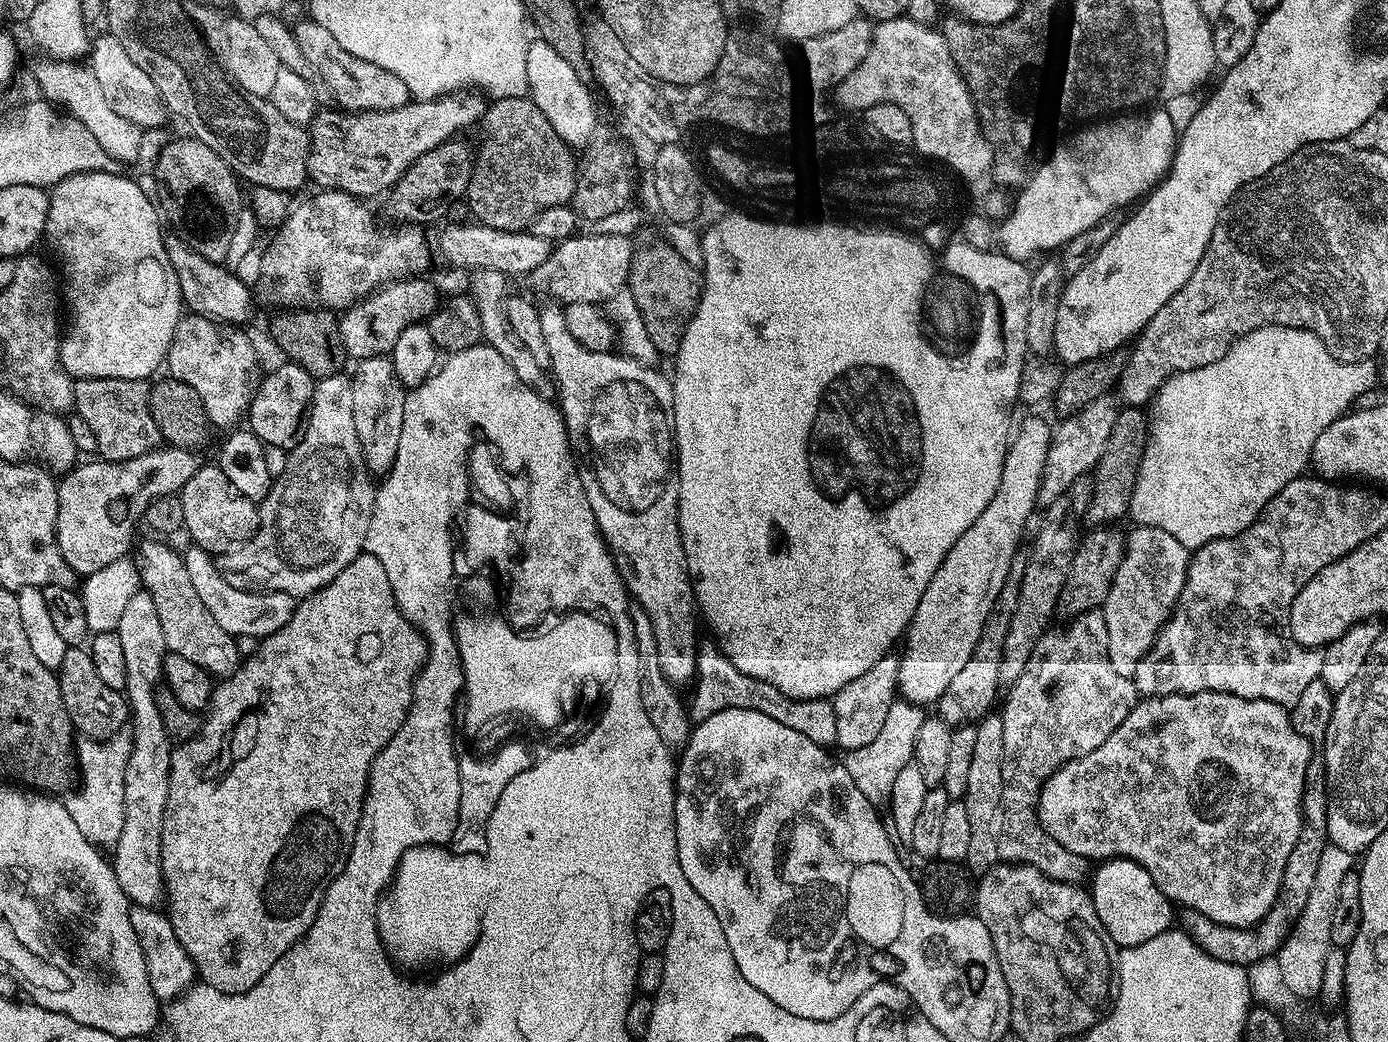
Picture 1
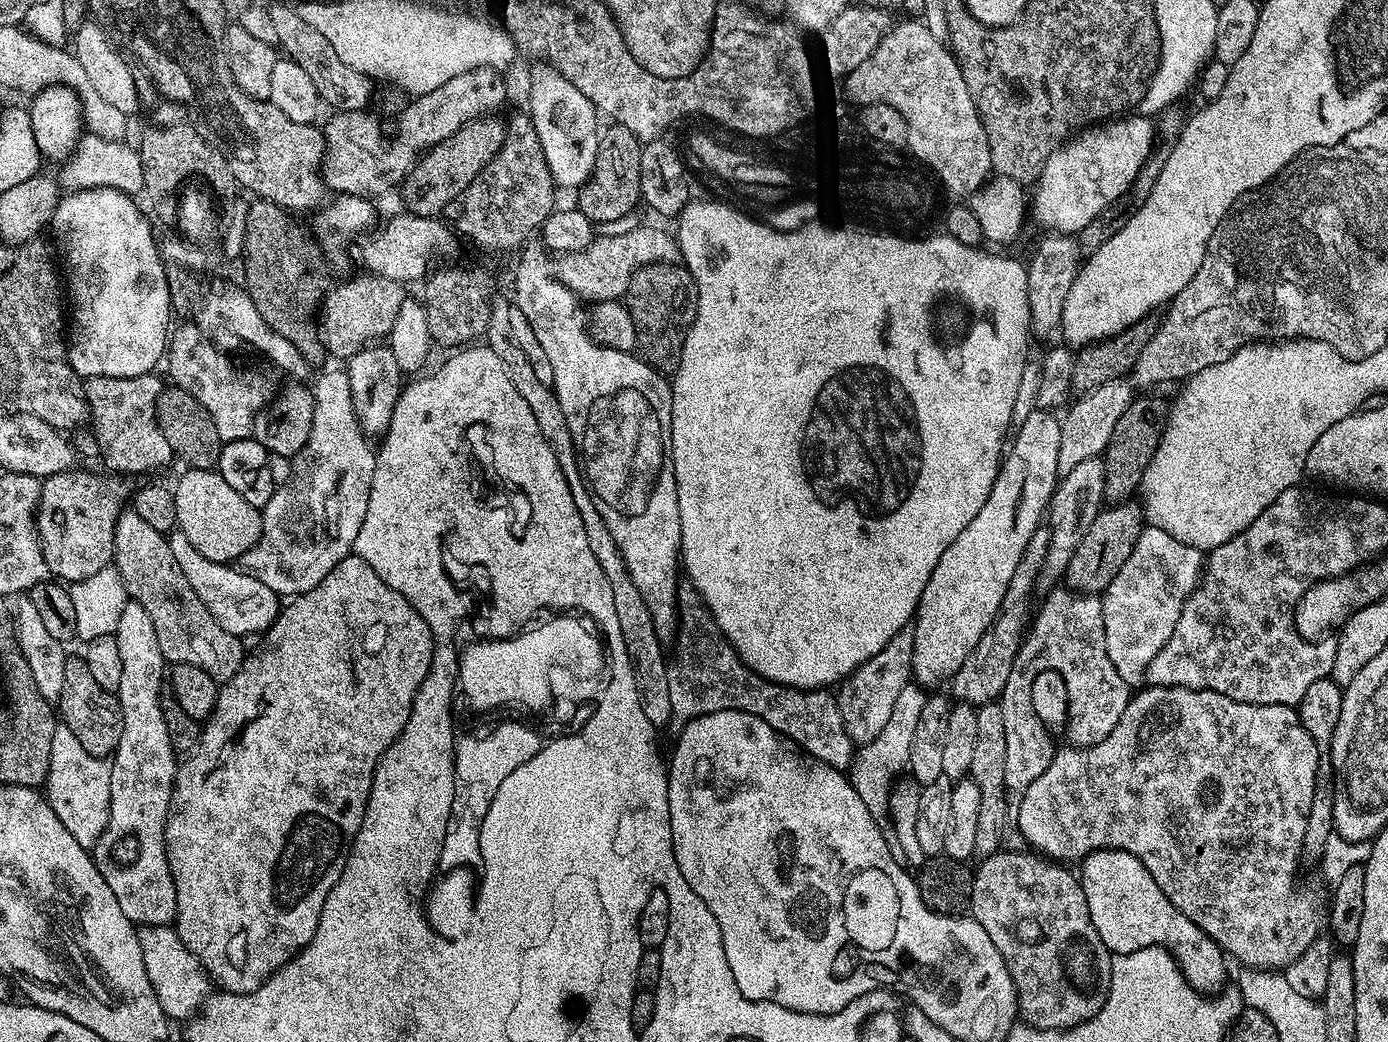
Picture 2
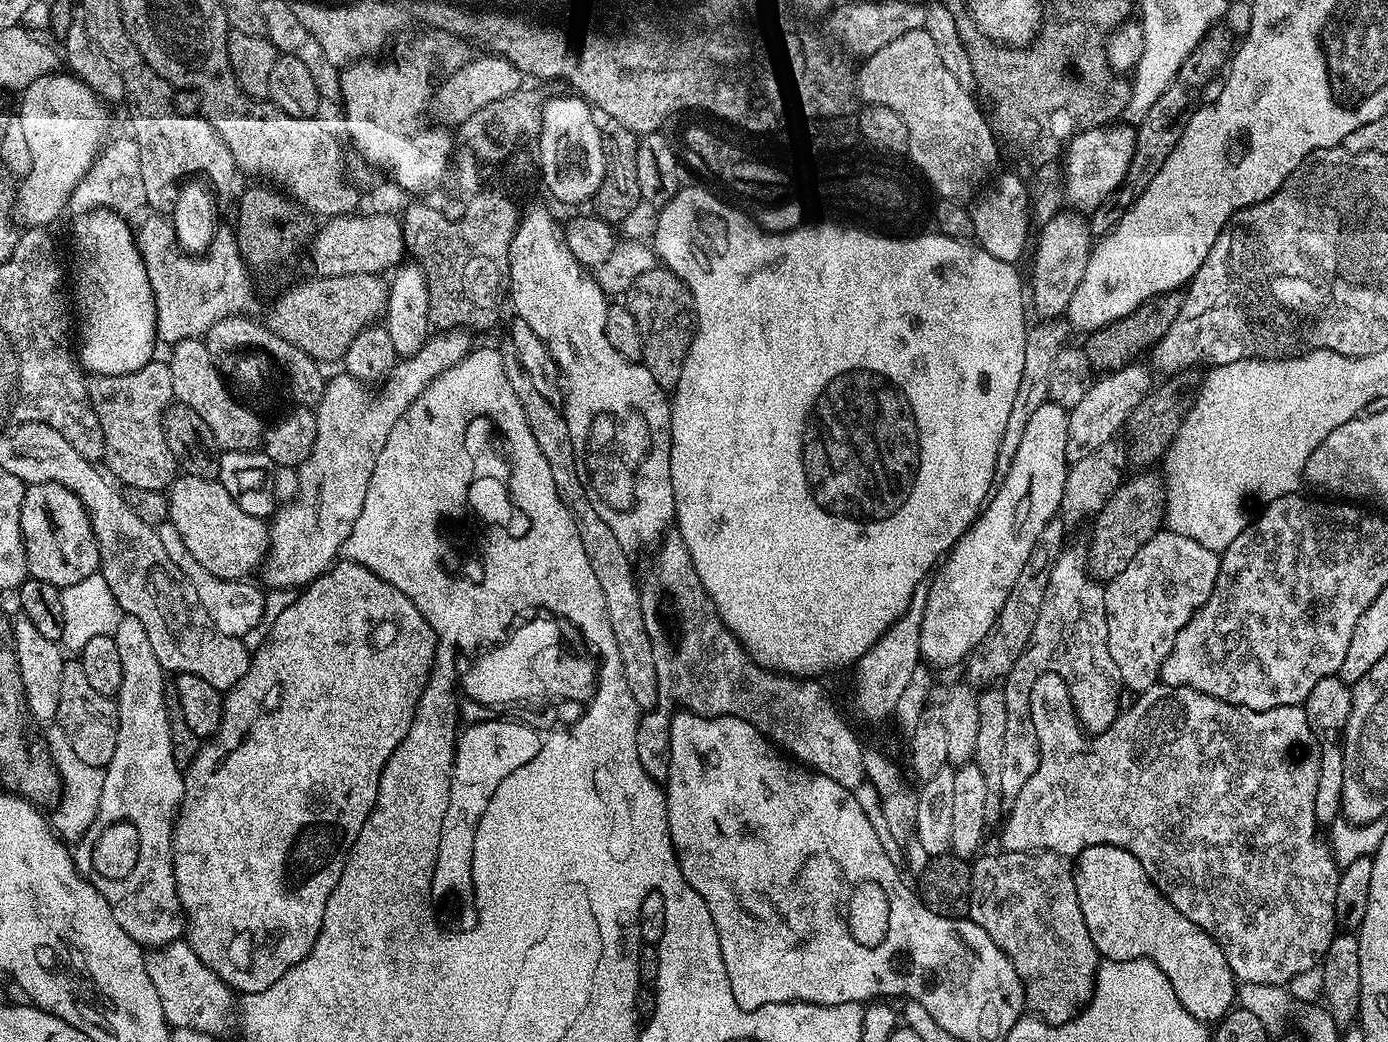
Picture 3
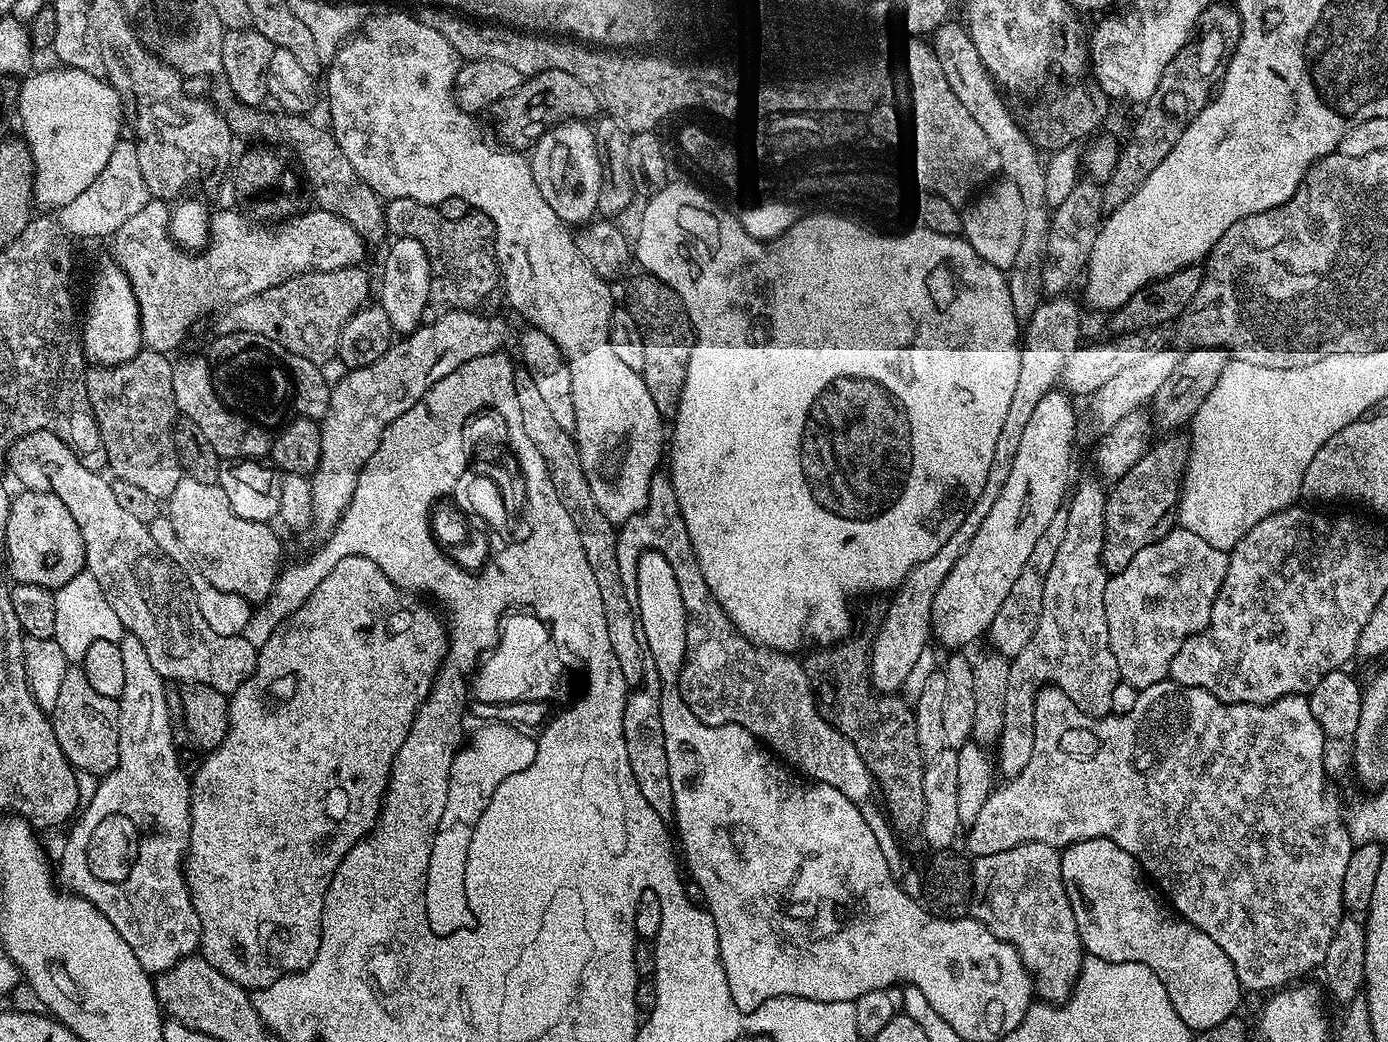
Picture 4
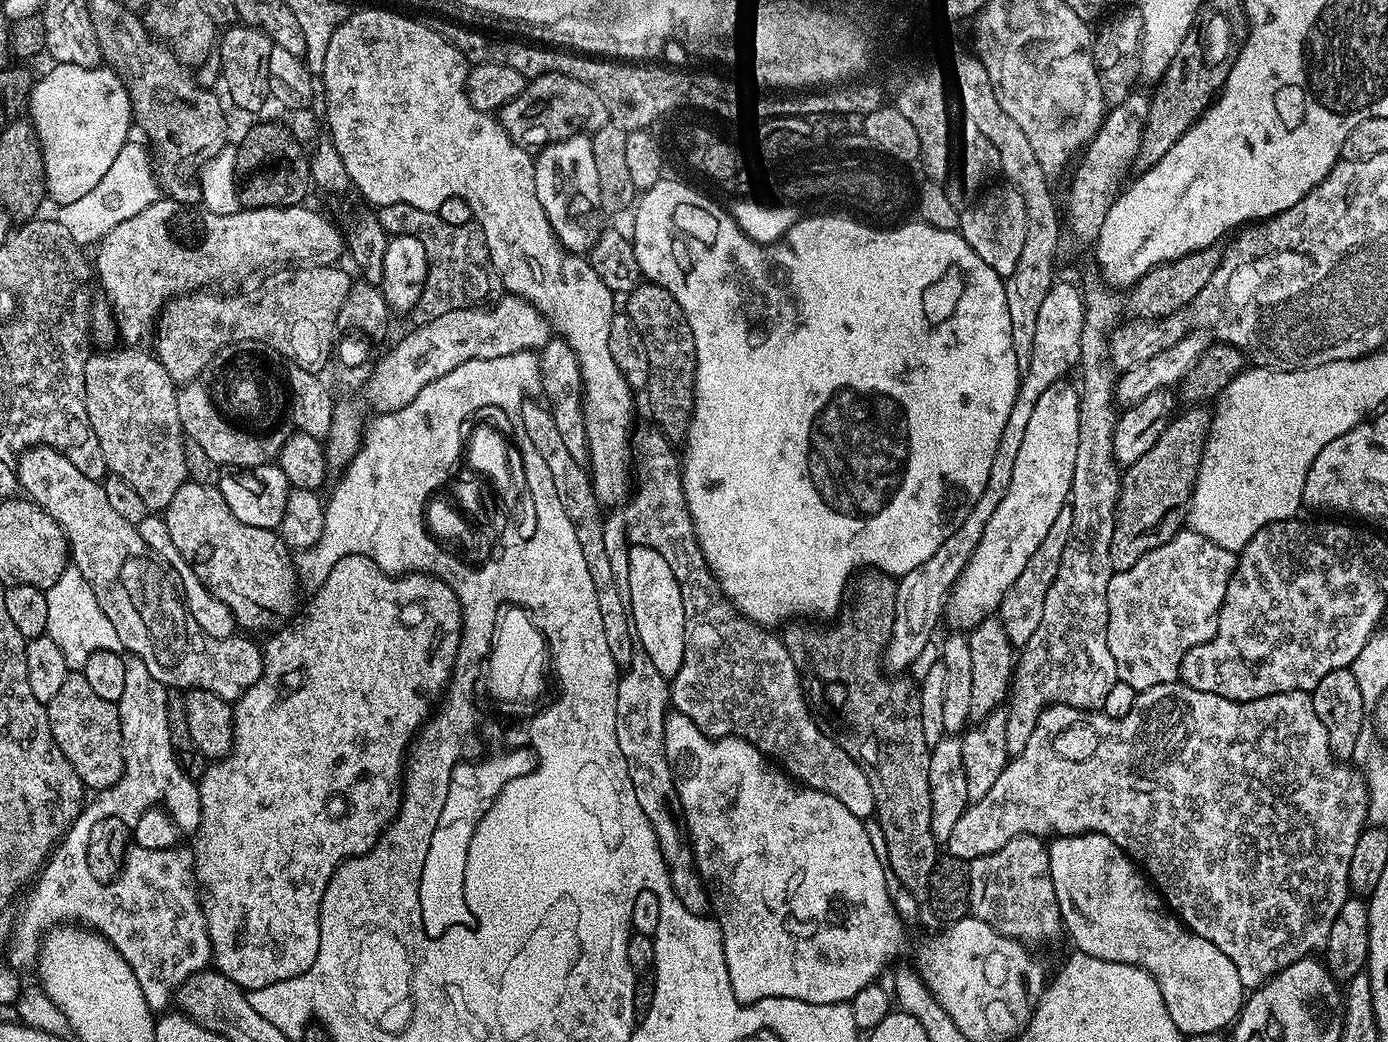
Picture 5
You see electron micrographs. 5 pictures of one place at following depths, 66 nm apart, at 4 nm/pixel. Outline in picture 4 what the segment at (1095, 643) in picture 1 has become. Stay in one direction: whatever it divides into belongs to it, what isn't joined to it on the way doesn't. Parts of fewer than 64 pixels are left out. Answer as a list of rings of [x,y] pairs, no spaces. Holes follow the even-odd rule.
[[[1099,479],[1096,480],[1082,481],[1067,501],[1066,535],[1058,545],[1058,554],[1054,554],[1054,566],[1050,566],[1050,574],[1046,574],[1046,586],[1042,590],[1042,618],[1038,622],[1038,630],[1034,630],[1034,638],[1030,638],[1026,648],[1011,661],[1010,690],[1006,690],[1006,718],[1002,721],[998,745],[998,772],[1004,778],[1022,774],[1022,770],[1026,770],[1026,762],[1030,762],[1030,754],[1034,754],[1034,702],[1042,686],[1061,688],[1090,716],[1099,718],[1113,711],[1112,695],[1121,679],[1118,662],[1110,650],[1106,626],[1106,582],[1109,573],[1104,571],[1102,564],[1102,546],[1106,538],[1108,494],[1105,485]]]

